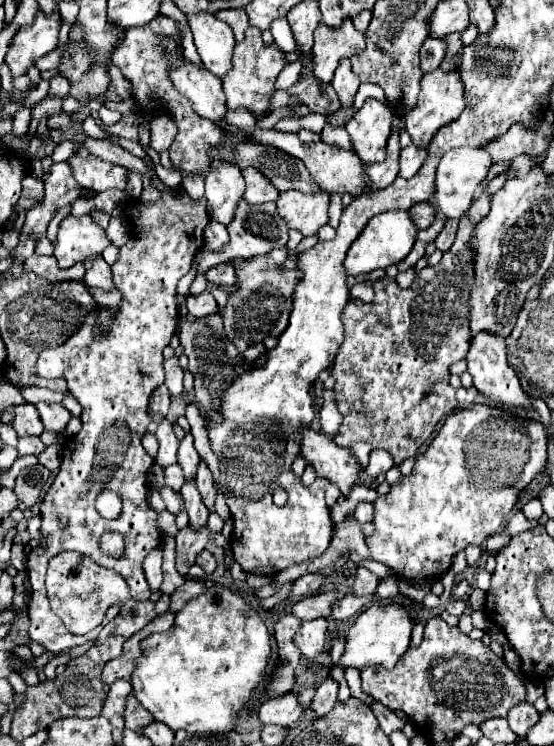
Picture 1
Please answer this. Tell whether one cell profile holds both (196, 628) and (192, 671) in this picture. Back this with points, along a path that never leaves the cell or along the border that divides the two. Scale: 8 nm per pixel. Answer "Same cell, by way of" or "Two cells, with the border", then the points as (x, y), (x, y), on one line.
Same cell, by way of (185, 648)

